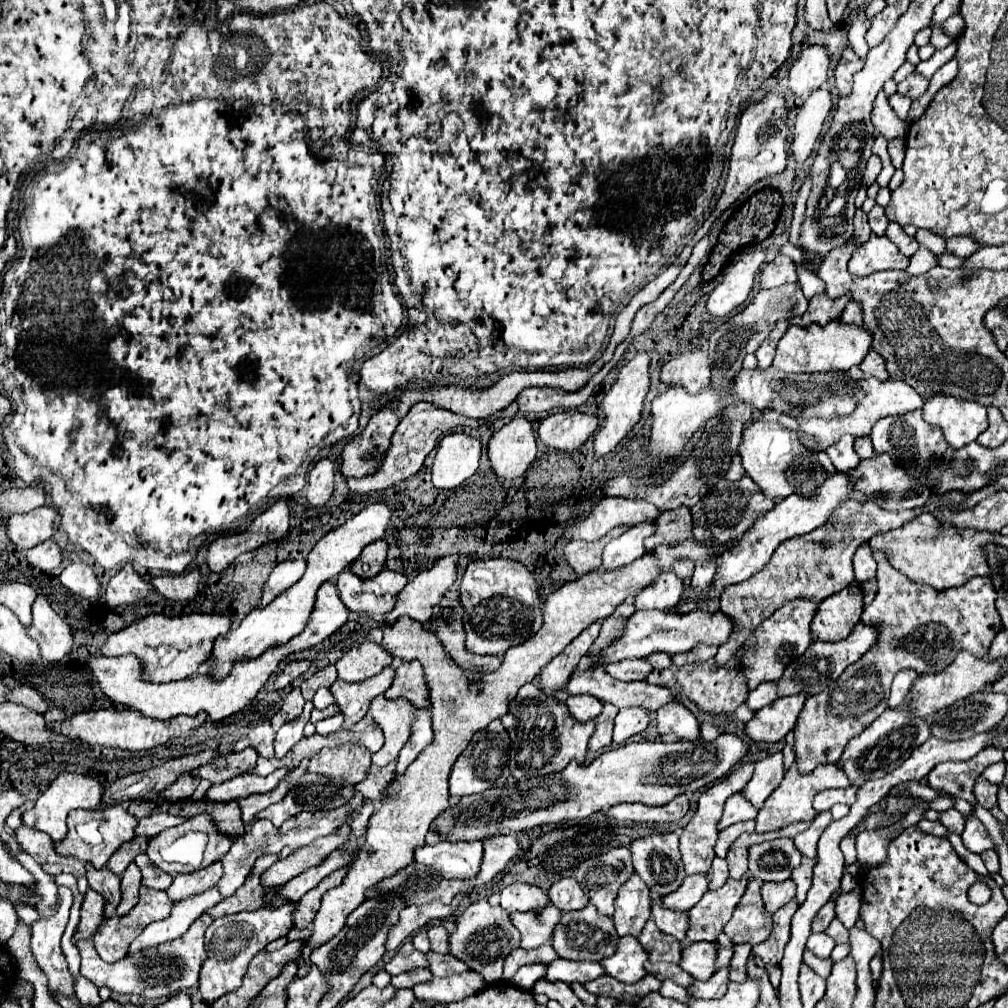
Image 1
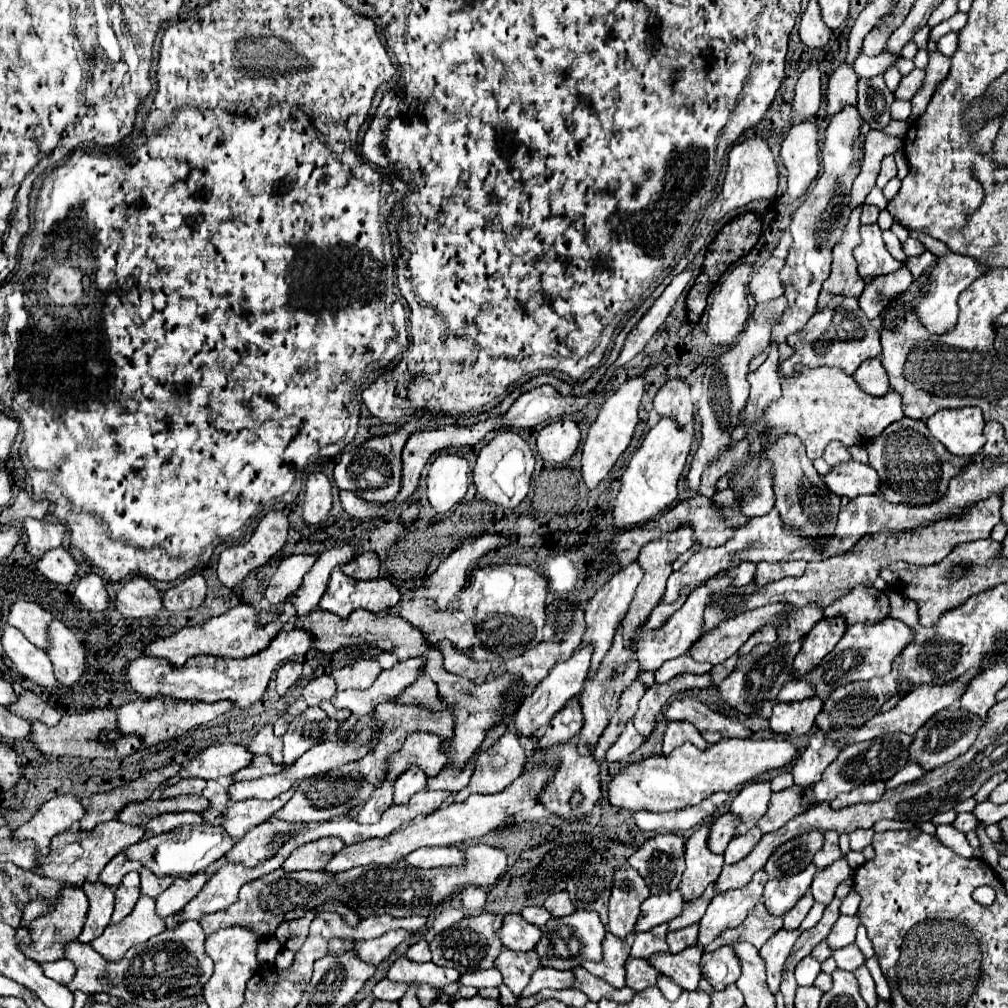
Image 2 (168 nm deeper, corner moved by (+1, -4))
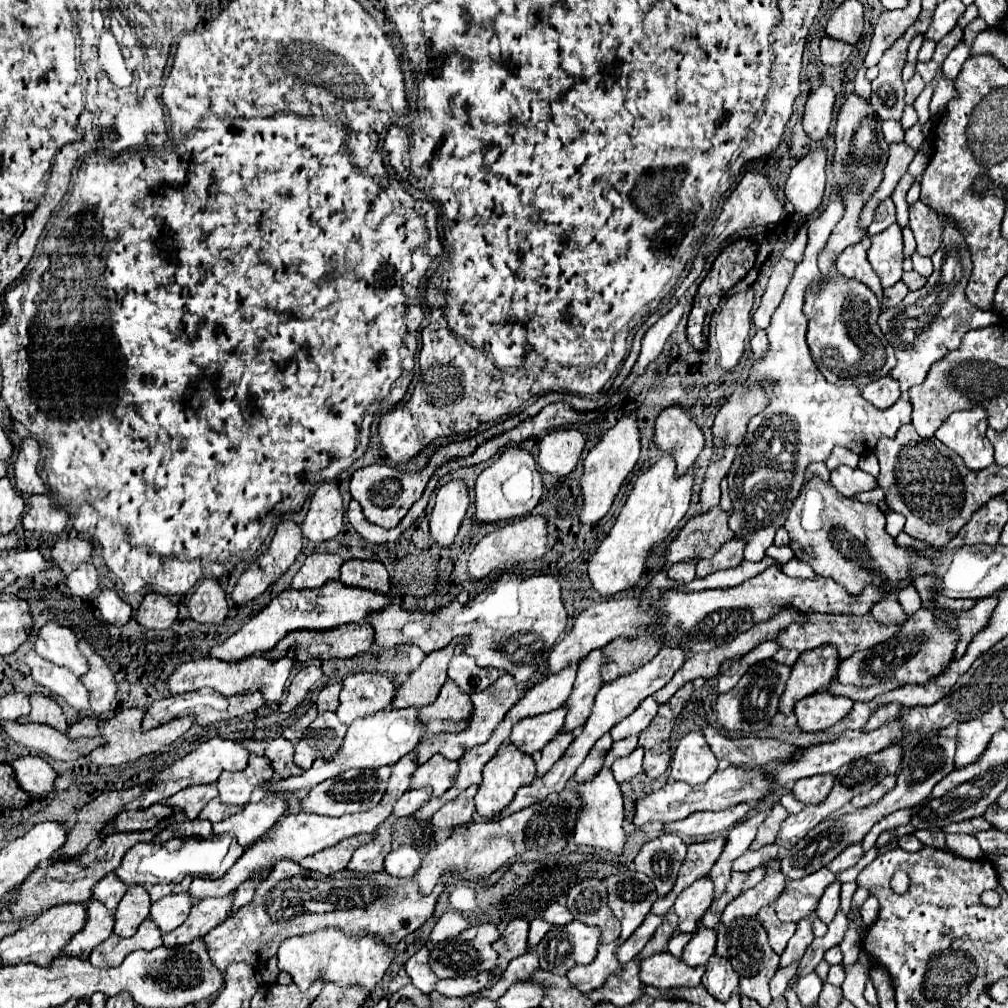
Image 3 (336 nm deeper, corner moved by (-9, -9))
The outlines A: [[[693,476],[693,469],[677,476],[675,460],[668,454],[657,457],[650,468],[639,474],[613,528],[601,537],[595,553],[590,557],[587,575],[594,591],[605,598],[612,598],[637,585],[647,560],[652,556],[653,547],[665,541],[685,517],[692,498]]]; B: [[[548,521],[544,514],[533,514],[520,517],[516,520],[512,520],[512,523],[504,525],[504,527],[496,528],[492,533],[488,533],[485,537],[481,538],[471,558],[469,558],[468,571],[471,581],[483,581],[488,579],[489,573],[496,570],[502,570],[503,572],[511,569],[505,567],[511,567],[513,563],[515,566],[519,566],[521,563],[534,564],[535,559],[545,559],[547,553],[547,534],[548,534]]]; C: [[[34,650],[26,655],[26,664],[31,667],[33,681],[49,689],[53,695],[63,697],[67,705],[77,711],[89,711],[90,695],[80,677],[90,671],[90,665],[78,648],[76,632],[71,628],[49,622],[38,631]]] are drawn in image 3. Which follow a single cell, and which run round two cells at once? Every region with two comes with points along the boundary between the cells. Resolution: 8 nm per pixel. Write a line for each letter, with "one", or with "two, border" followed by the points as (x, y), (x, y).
A: one
B: one
C: two, border (34, 649), (43, 658), (65, 666), (79, 677)

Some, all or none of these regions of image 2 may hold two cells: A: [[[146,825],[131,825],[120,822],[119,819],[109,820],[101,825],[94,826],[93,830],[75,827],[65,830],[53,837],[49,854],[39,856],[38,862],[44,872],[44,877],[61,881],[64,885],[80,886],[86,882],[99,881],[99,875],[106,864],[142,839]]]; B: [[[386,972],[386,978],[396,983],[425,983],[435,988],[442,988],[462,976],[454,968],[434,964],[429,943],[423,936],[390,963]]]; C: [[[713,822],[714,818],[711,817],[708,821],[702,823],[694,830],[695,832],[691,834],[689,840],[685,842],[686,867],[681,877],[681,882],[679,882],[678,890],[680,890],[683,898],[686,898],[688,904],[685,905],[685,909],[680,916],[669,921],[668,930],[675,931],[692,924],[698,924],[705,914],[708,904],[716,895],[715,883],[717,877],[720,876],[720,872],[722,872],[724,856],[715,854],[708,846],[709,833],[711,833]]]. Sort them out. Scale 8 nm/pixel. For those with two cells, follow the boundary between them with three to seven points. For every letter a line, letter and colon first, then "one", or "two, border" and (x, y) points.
A: one
B: two, border (404, 954), (415, 961), (431, 961)
C: two, border (714, 883), (709, 883), (700, 894), (688, 903)

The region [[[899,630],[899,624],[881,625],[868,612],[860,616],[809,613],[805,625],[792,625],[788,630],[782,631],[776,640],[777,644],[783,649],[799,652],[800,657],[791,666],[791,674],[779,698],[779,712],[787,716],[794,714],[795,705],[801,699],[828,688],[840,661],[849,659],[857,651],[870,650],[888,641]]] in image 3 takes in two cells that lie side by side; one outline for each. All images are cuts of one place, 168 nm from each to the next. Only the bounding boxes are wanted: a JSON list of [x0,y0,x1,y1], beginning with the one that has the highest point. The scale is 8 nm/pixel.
[[776,612,899,661],[779,646,839,715]]

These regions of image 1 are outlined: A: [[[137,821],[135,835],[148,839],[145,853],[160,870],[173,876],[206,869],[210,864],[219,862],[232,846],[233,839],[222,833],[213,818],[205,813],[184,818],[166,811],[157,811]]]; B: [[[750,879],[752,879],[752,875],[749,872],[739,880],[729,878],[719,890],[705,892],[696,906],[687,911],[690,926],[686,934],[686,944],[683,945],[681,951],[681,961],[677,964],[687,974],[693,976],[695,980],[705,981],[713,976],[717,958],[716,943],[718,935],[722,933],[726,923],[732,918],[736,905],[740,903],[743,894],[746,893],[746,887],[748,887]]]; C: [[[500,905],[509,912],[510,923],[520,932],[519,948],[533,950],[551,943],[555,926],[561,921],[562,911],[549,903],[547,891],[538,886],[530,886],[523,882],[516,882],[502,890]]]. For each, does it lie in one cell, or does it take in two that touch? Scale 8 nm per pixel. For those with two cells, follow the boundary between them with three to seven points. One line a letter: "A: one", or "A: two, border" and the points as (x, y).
A: two, border (187, 819), (174, 827), (164, 829), (148, 839)
B: two, border (686, 943), (705, 940), (712, 941), (715, 944)
C: two, border (548, 902), (545, 906), (538, 909), (530, 911), (517, 910), (509, 913)

